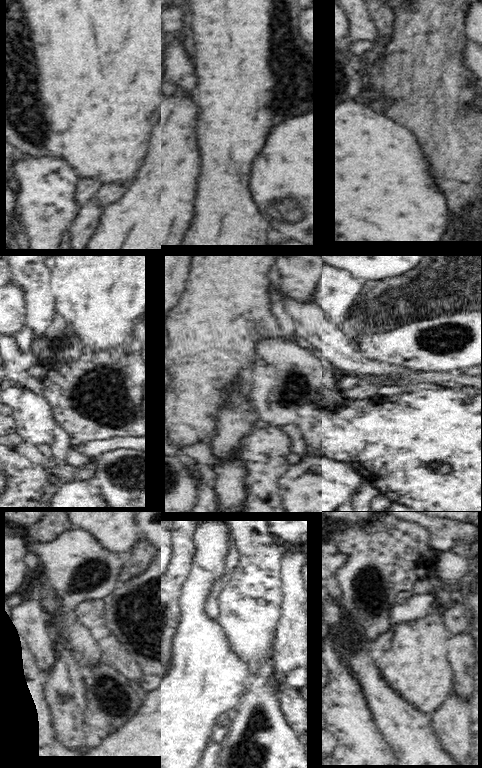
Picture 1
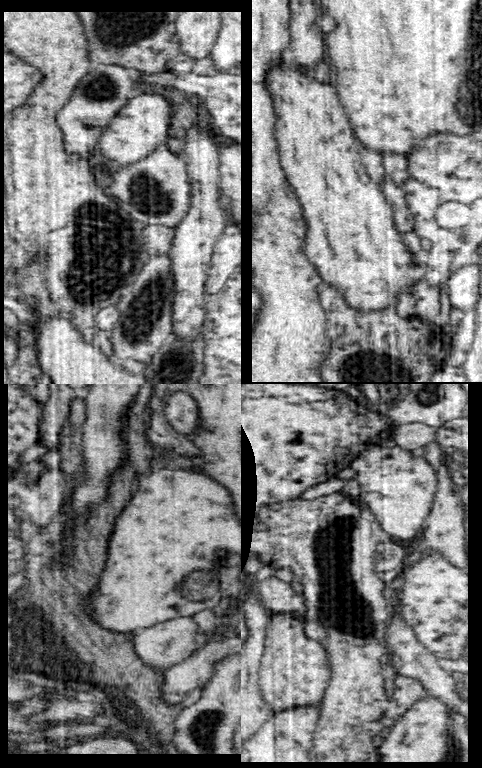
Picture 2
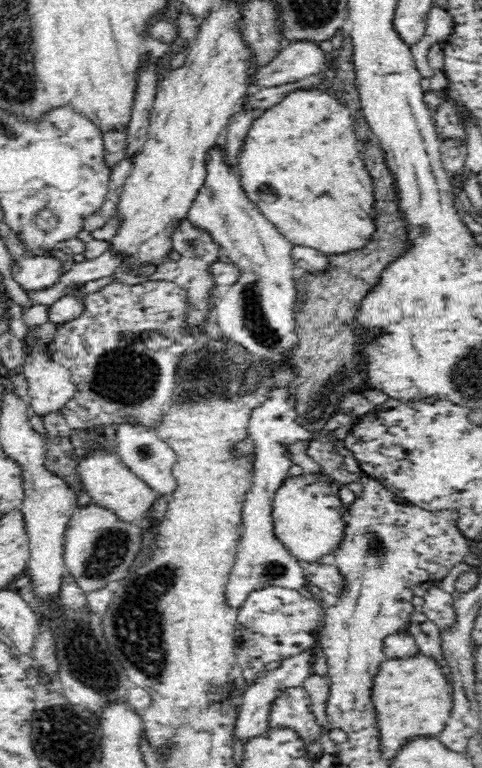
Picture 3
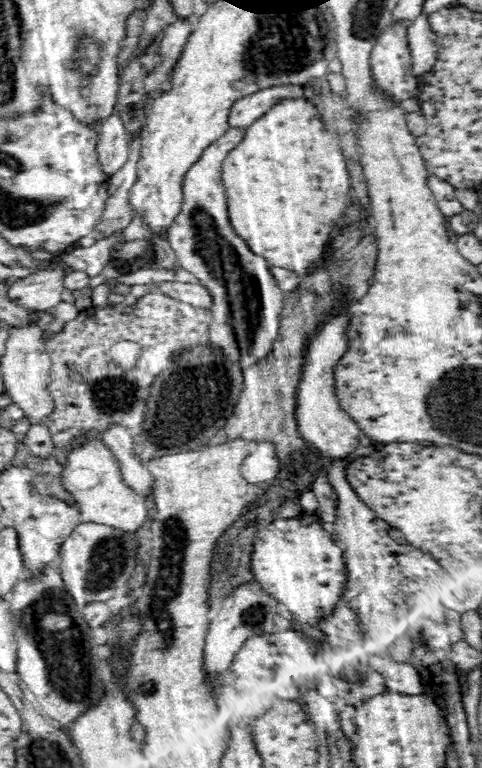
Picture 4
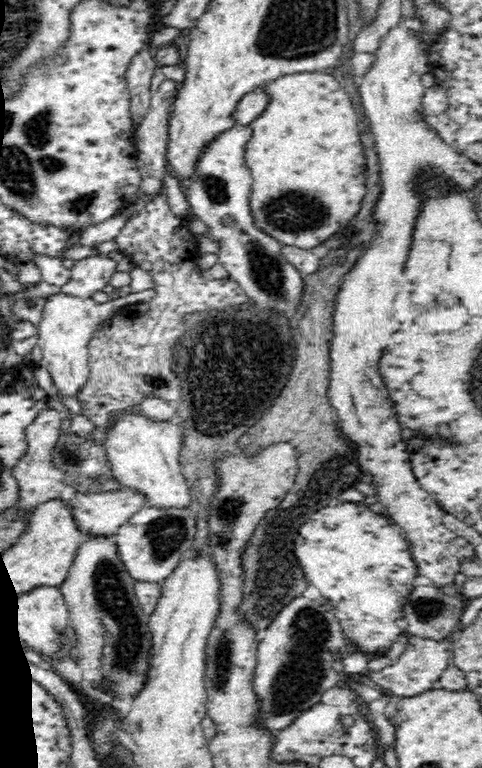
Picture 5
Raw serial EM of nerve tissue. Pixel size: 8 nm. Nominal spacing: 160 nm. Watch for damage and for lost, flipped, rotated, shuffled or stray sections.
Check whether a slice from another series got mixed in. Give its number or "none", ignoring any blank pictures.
none

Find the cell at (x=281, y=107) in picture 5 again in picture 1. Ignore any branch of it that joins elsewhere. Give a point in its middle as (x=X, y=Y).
(x=349, y=175)

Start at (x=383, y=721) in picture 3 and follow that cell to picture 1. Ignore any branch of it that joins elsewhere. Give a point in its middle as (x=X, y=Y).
(x=416, y=664)

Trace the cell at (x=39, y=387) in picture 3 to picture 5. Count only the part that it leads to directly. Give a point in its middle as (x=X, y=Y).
(x=67, y=324)

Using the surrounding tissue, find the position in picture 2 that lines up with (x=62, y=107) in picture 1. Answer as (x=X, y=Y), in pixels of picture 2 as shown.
(x=438, y=108)

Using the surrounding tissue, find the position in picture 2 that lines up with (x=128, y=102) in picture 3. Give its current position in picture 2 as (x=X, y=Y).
(x=368, y=95)

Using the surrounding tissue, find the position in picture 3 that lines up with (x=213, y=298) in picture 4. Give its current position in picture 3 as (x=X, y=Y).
(x=225, y=267)

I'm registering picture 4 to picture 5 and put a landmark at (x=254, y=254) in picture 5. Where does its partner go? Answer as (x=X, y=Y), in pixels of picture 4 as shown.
(x=222, y=265)

